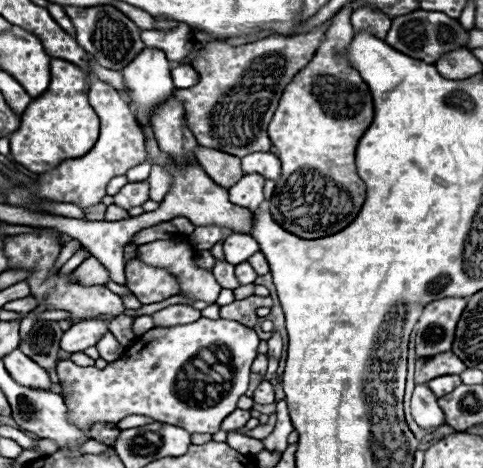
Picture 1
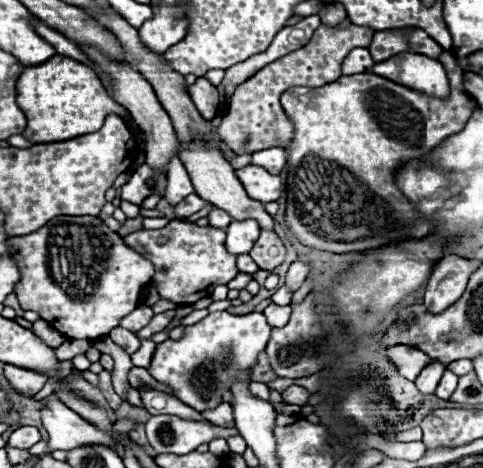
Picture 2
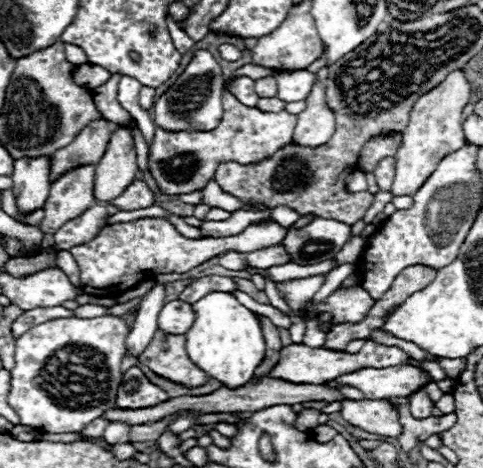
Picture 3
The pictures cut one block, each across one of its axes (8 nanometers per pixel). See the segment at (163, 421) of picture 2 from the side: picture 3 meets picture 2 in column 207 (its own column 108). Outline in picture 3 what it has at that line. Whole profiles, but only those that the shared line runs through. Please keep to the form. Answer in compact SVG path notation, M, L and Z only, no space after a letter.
M108 422L102 438L108 442L108 444L126 444L130 442L130 424L124 424L124 422Z

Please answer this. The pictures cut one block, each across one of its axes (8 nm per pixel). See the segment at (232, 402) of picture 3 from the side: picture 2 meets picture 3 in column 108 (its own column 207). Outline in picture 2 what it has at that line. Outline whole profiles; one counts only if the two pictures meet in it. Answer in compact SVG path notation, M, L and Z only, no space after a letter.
M222 402L222 406L218 406L218 410L206 410L206 414L202 414L202 416L214 426L224 426L224 428L232 428L234 426L232 406L228 402Z

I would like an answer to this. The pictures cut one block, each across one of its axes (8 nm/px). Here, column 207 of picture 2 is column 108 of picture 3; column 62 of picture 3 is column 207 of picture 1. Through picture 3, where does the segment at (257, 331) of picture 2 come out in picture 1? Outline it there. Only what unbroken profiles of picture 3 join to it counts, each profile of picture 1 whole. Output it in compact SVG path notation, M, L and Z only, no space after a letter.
M200 318L192 324L148 330L146 334L138 336L134 344L104 370L98 370L96 366L82 368L72 360L58 362L56 370L60 382L64 384L62 394L68 406L68 416L82 430L88 430L92 422L120 422L126 416L138 414L158 422L182 426L190 434L214 434L220 430L222 420L236 410L240 396L248 388L250 366L258 354L258 344L258 334L240 322L224 318Z

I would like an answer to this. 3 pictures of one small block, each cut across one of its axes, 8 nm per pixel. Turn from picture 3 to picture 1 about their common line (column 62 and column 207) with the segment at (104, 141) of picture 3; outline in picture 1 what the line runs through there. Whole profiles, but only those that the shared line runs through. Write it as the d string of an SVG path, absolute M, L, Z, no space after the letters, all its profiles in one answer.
M200 144L196 146L194 152L196 152L200 166L208 172L208 176L224 188L230 188L234 182L238 182L238 178L244 176L244 172L240 170L240 158L238 156L224 154L220 150L206 148Z

